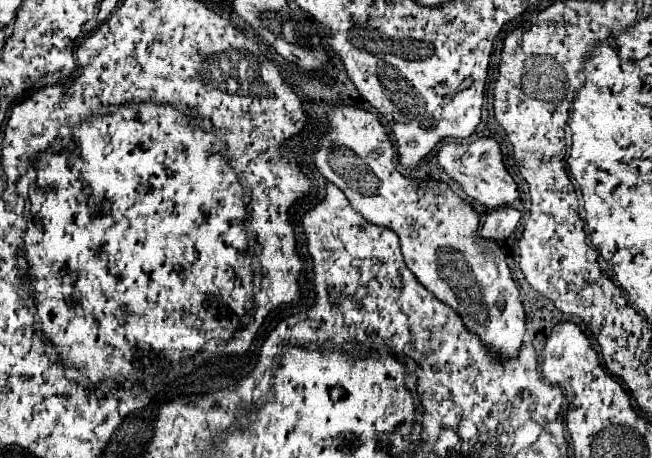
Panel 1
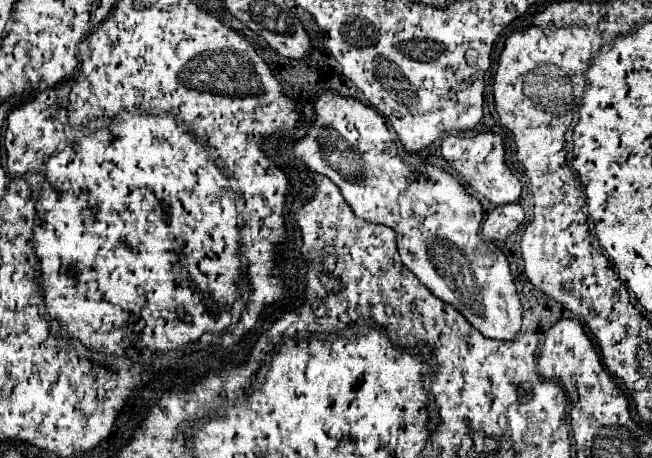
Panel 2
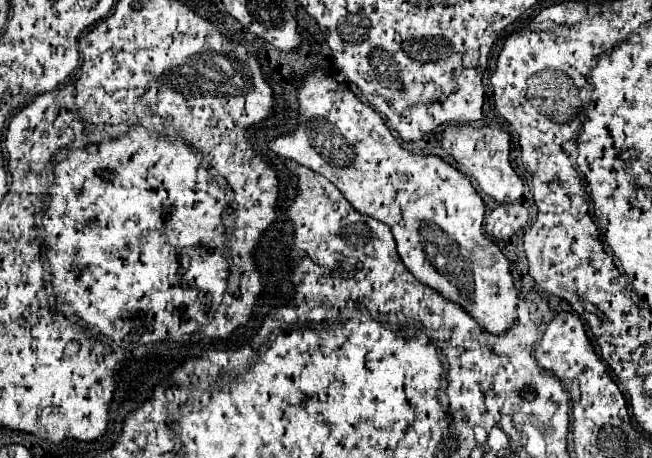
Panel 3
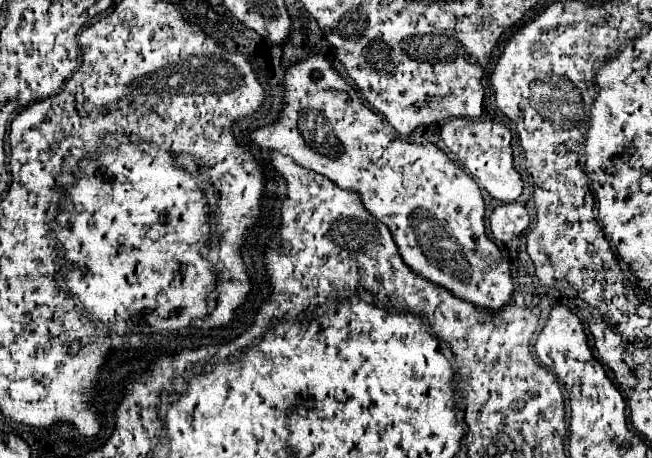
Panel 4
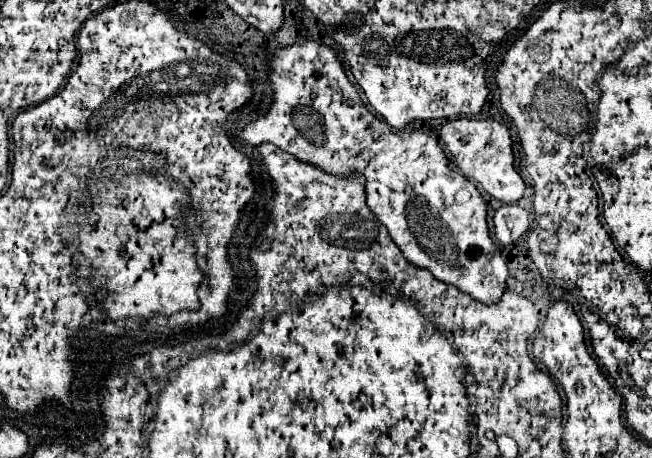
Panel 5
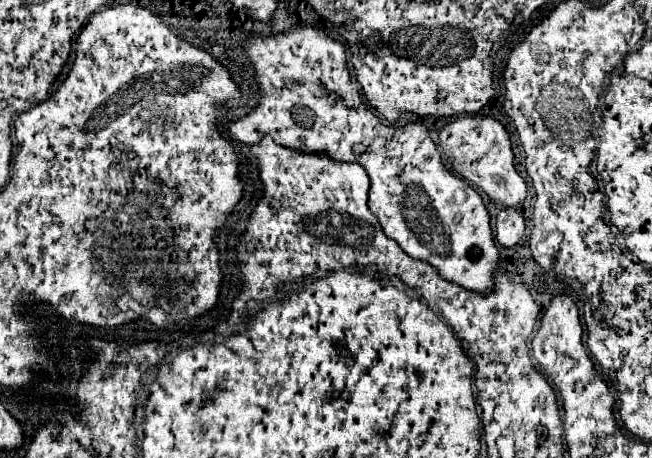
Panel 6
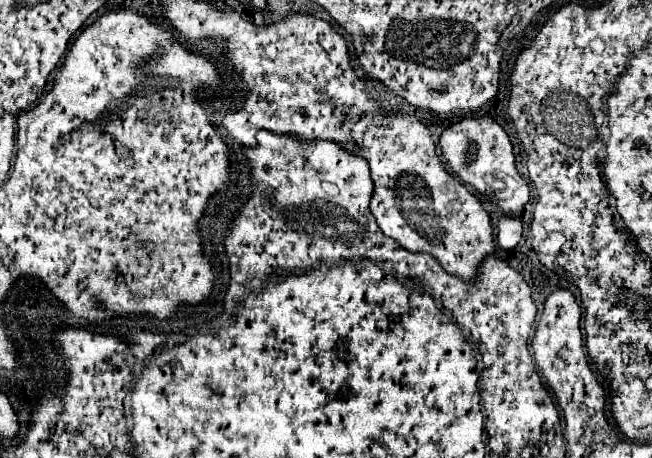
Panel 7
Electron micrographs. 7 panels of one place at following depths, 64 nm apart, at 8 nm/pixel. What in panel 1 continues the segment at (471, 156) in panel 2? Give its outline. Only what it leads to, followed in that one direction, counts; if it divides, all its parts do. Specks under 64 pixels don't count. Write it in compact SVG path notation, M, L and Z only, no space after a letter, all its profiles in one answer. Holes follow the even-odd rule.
M480 138L472 144L456 144L448 142L438 152L438 162L444 168L444 172L460 184L460 188L466 194L466 200L472 204L480 204L486 210L496 210L502 206L510 206L518 196L518 186L512 180L512 176L506 172L502 164L502 152L496 140L492 138Z

